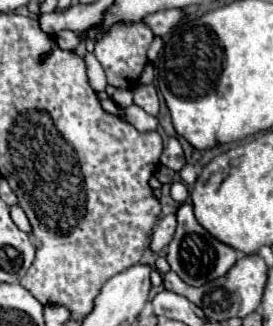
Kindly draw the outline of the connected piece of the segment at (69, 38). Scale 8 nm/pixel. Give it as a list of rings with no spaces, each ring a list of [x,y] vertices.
[[[63,30],[57,34],[57,44],[63,48],[63,50],[75,50],[79,40],[81,38],[87,38],[89,34],[77,34],[77,32],[71,32],[71,30]]]

